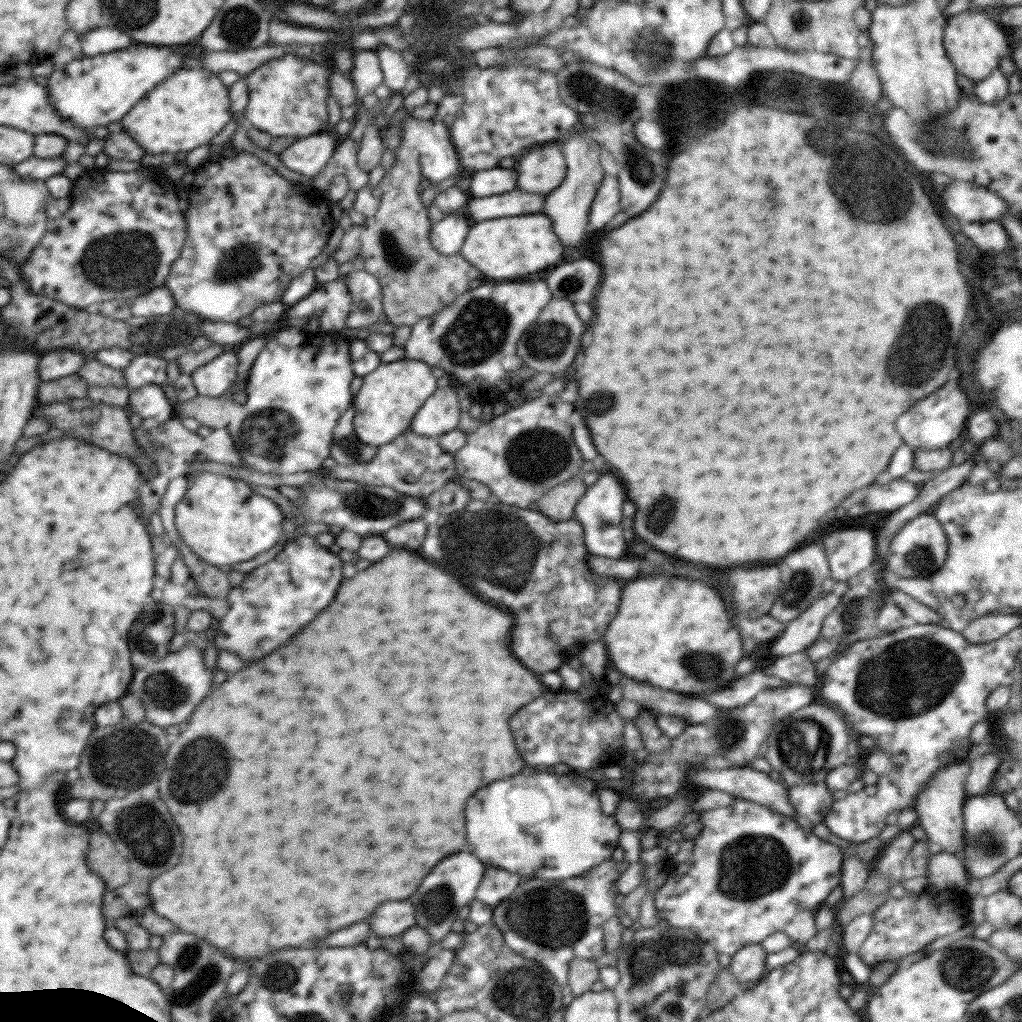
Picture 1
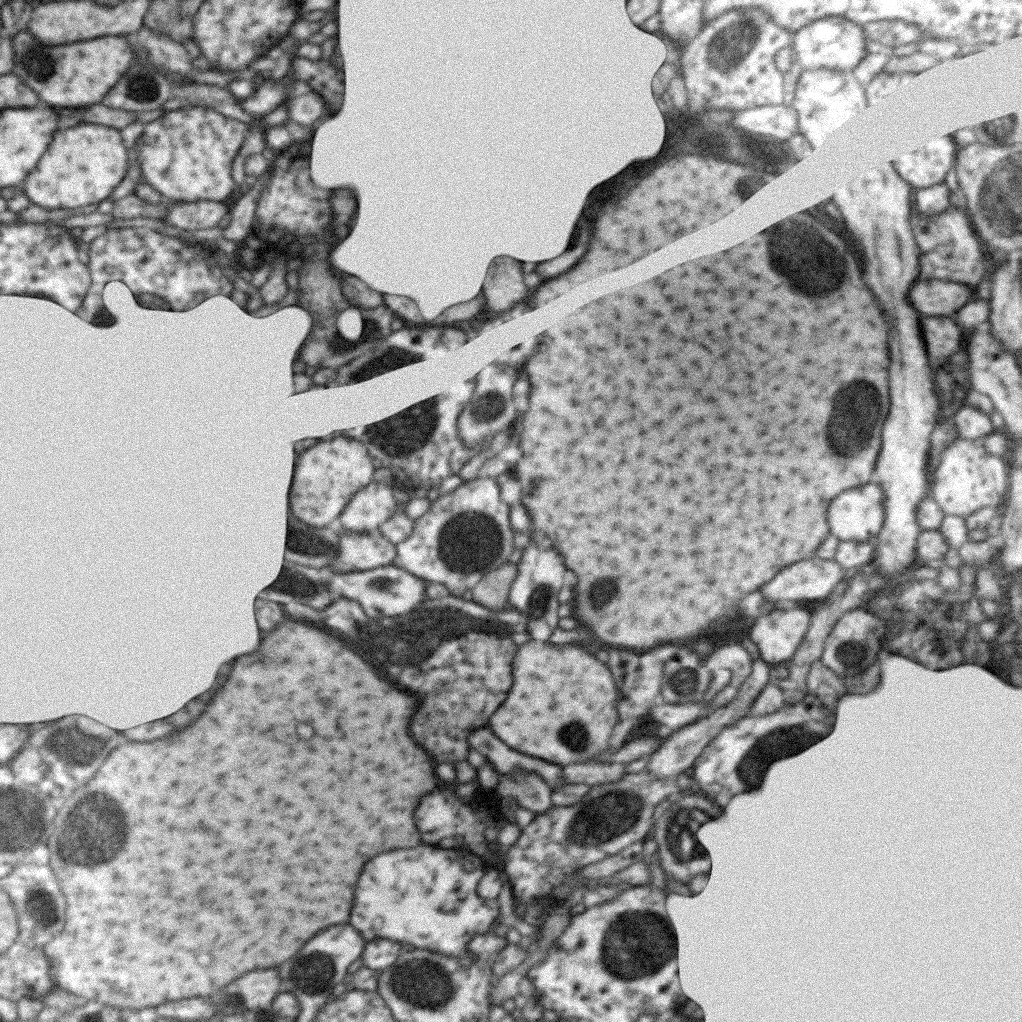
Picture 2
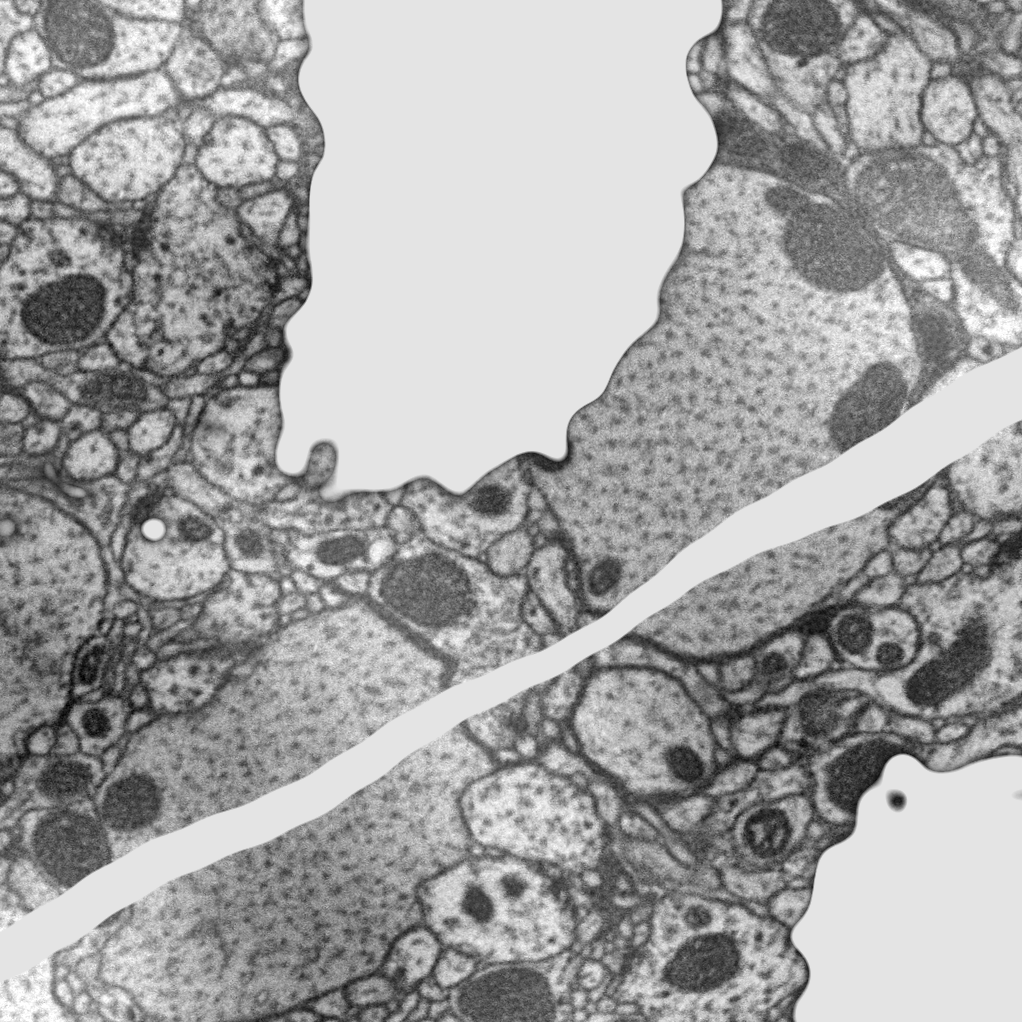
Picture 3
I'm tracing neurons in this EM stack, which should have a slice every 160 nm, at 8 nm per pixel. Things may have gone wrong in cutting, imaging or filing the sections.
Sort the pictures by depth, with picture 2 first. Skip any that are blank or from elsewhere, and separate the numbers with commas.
2, 1, 3

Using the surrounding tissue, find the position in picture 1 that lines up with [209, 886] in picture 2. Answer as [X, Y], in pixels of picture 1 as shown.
[321, 821]

